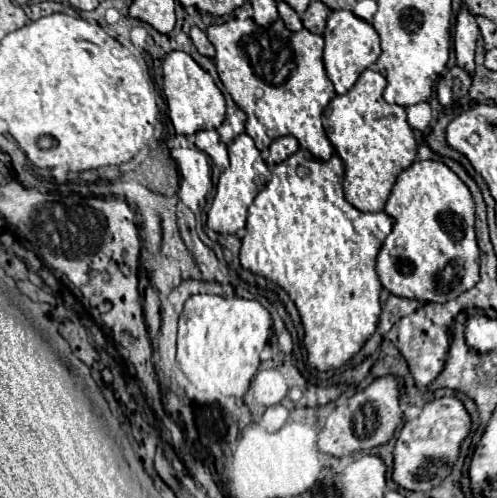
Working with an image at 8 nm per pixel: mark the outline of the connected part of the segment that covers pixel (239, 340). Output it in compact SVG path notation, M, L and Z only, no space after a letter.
M196 294L186 300L180 314L176 362L198 390L214 390L226 396L242 398L250 390L254 372L258 372L260 350L264 350L268 342L270 328L270 312L256 300L236 295L225 298Z

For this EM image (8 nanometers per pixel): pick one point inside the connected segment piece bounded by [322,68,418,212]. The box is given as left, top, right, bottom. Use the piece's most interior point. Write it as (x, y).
(372, 137)

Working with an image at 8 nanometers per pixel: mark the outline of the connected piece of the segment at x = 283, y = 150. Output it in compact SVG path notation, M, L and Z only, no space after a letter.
M280 136L270 144L270 162L274 162L274 164L282 162L288 156L292 156L298 148L300 148L300 144L294 136Z

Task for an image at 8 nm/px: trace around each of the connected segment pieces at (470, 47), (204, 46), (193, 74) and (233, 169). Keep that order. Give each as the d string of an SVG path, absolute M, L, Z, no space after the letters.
M462 6L456 16L454 50L456 50L458 66L468 70L470 74L474 72L474 48L476 48L478 36L480 36L480 30L476 24L476 16L466 6Z
M192 26L192 30L190 30L190 38L192 38L192 42L194 42L194 46L198 48L200 54L210 56L210 58L216 54L216 52L214 52L214 46L210 44L210 40L206 38L206 34L204 34L198 26Z
M172 52L162 62L164 68L164 94L168 102L168 116L176 134L190 136L198 130L216 130L226 116L226 102L222 92L206 70L202 70L186 52Z
M242 132L228 144L228 156L230 156L230 166L220 176L220 182L216 186L216 198L208 212L208 228L220 234L236 234L236 230L246 226L246 214L250 204L270 180L270 170L262 160L254 140L248 134Z

